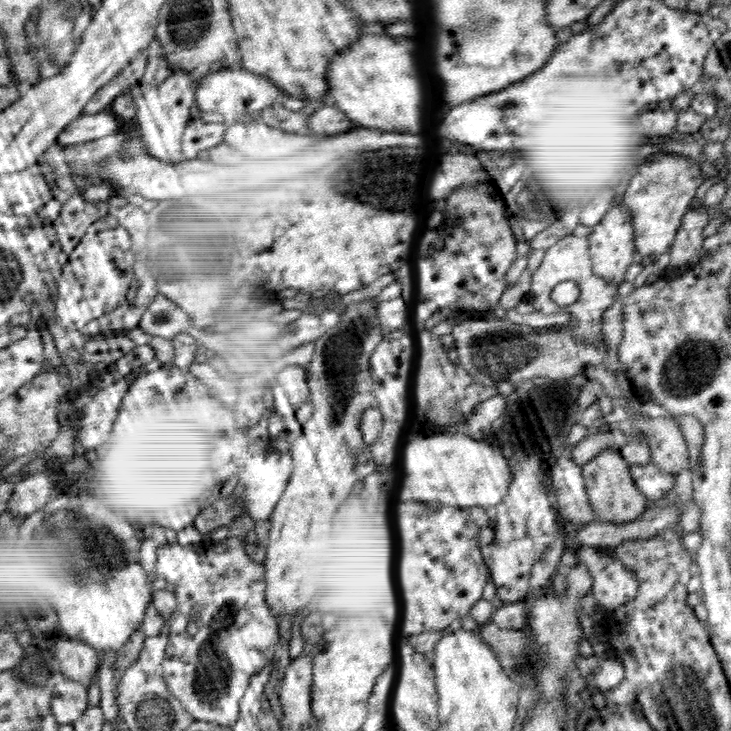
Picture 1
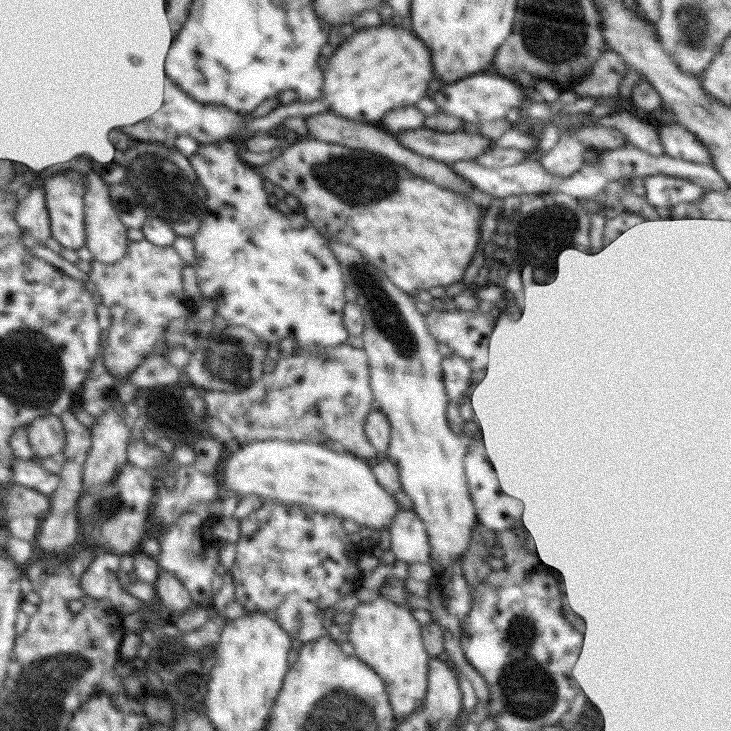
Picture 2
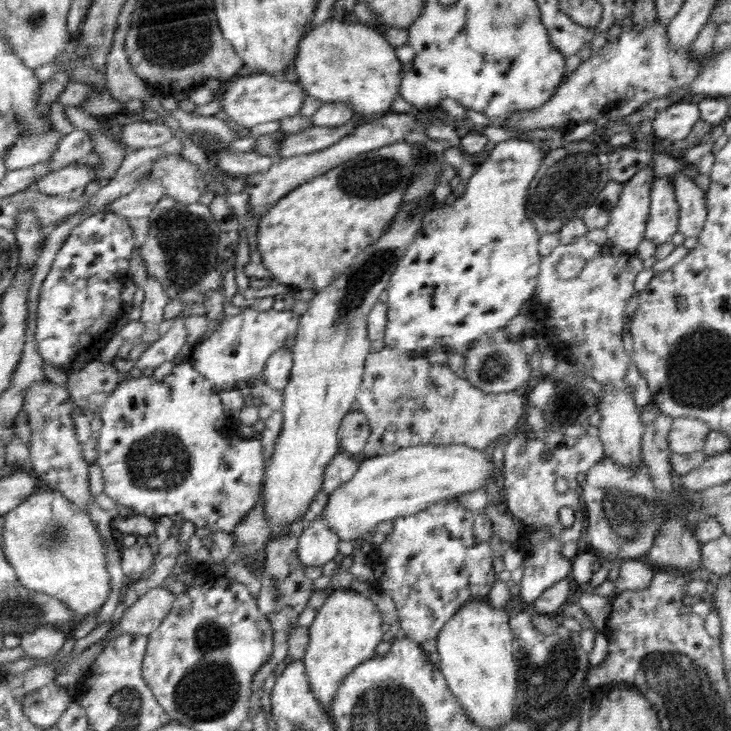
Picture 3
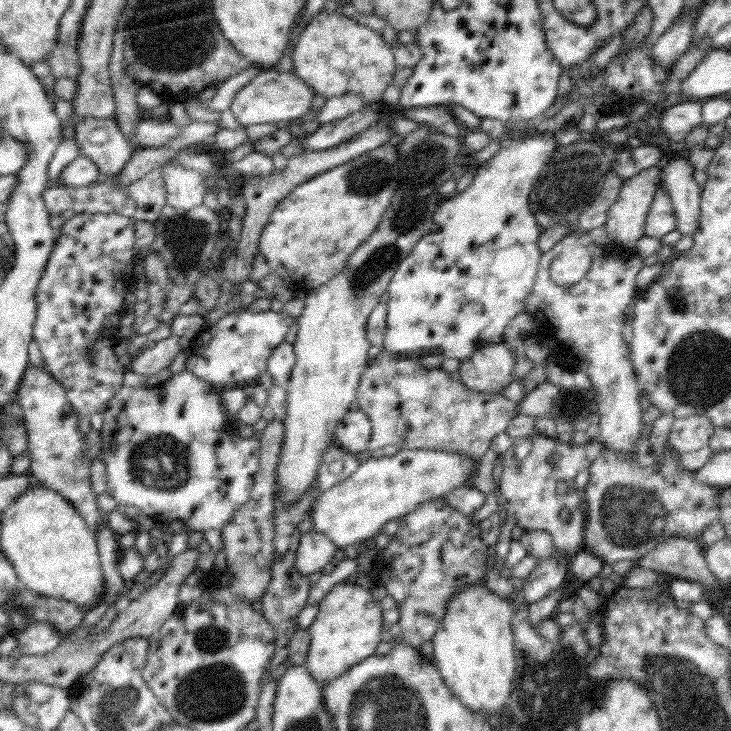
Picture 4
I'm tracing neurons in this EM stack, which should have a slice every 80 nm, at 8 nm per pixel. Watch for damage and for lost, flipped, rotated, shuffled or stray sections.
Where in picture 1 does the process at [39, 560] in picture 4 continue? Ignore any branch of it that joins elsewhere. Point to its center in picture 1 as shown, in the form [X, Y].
[81, 556]

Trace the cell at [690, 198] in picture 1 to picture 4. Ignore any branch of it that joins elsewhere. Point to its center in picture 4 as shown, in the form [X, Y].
[660, 221]

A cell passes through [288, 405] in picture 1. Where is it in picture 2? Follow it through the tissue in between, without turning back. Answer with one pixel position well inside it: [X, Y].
[455, 374]

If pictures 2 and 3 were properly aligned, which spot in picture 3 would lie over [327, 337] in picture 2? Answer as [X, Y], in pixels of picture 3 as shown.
[403, 337]

